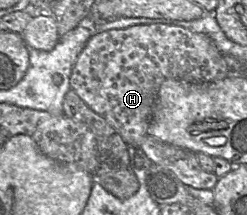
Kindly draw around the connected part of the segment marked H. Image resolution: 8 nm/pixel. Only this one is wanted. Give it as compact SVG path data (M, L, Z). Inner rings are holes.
M167 24L110 29L90 37L70 76L70 87L102 116L128 146L139 147L147 136L161 84L167 79L191 83L218 81L230 75L219 49L202 33Z

